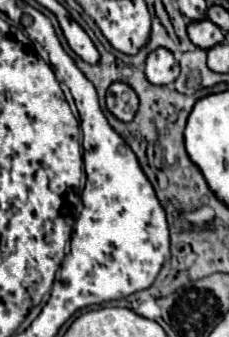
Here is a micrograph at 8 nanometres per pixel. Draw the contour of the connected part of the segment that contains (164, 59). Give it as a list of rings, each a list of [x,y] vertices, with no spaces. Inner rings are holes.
[[[158,47],[146,57],[146,77],[154,85],[170,85],[180,75],[178,61],[174,59],[172,51]]]

